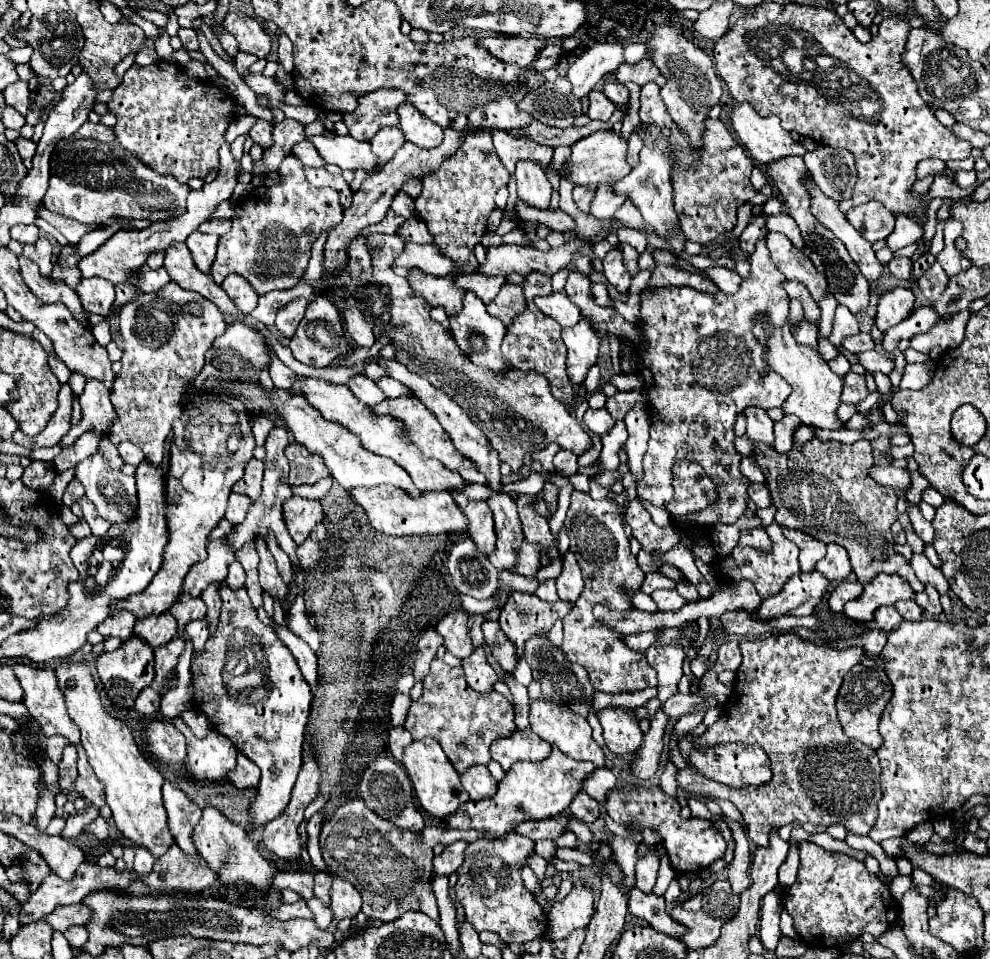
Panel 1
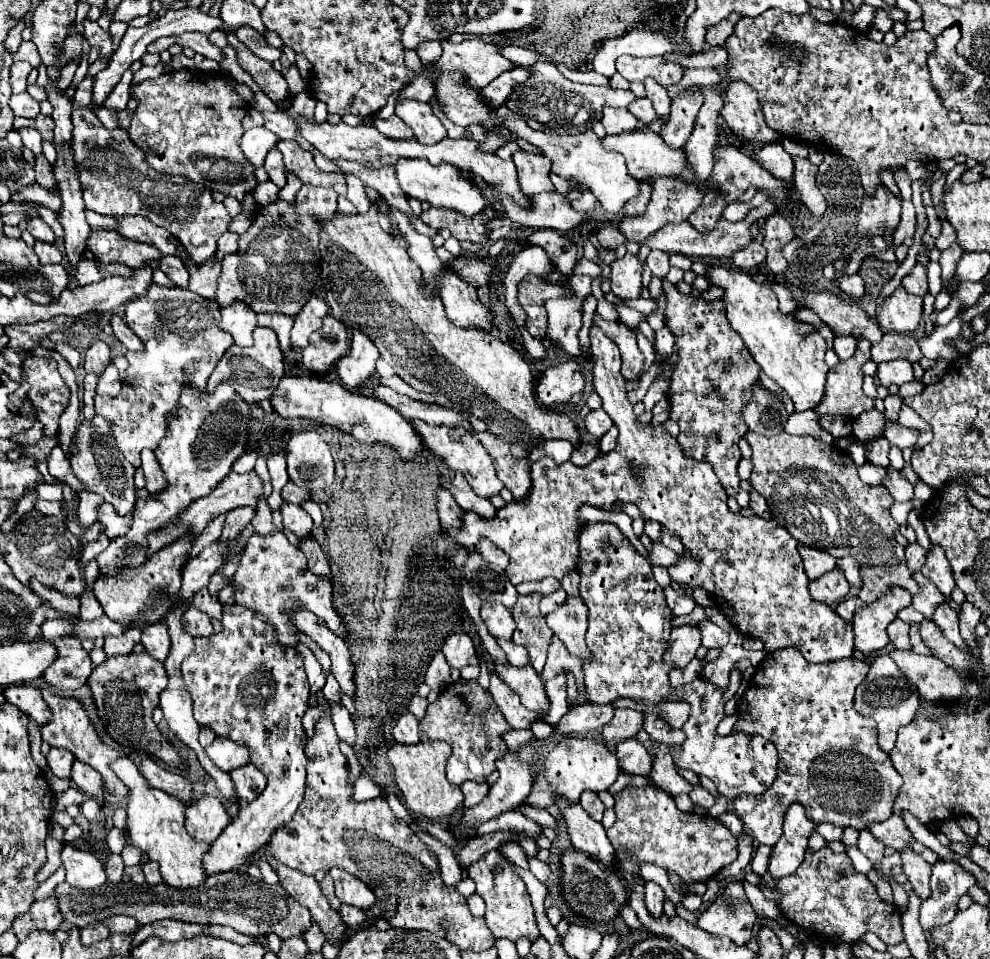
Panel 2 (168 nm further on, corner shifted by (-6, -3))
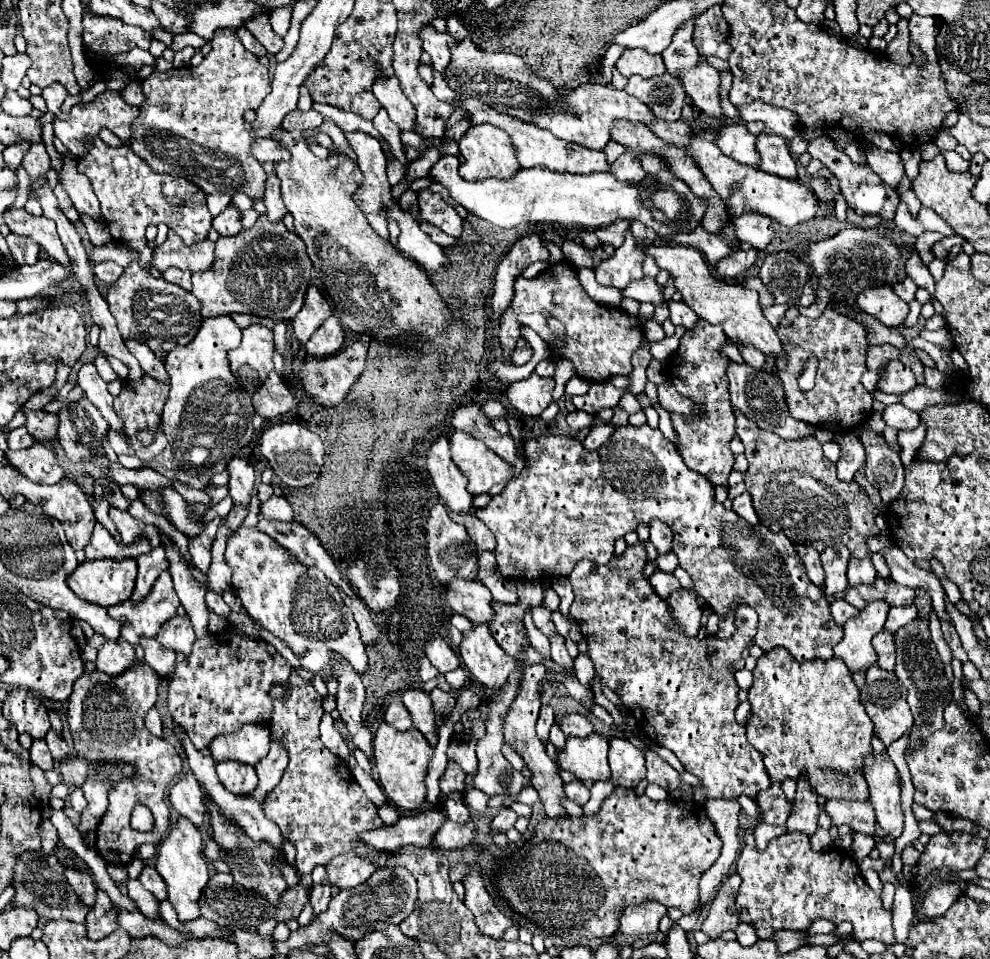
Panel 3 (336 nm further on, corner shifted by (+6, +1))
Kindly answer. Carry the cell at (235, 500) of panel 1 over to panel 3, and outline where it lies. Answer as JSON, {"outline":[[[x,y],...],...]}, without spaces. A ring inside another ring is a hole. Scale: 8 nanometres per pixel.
{"outline":[[[220,517],[212,519],[206,529],[190,539],[190,545],[188,545],[188,553],[190,553],[190,559],[194,563],[194,567],[200,571],[200,573],[208,573],[208,567],[210,567],[210,551],[212,551],[212,541],[216,537],[216,531],[218,531],[218,525],[220,525]]]}

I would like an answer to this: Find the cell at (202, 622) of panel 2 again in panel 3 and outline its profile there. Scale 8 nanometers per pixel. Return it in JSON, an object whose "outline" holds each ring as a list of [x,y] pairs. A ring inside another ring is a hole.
{"outline":[[[172,617],[168,619],[160,633],[156,635],[156,641],[164,647],[164,649],[172,649],[176,653],[184,653],[188,655],[188,651],[192,651],[194,645],[194,629],[192,623],[188,621],[188,617]]]}

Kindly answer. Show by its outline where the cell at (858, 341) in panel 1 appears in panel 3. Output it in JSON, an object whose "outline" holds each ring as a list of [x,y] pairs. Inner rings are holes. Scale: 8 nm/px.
{"outline":[[[884,343],[884,345],[872,347],[872,349],[868,351],[868,355],[870,355],[870,357],[868,357],[868,369],[876,371],[876,373],[882,373],[884,367],[886,367],[890,361],[894,361],[894,359],[900,357],[900,351],[898,351],[894,345]]]}

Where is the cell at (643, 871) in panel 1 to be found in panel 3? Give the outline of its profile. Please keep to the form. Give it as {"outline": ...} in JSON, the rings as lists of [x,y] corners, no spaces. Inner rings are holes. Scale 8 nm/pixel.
{"outline":[[[644,903],[644,905],[632,905],[626,907],[620,919],[620,931],[626,935],[652,935],[658,931],[660,919],[666,915],[664,905],[660,903]]]}

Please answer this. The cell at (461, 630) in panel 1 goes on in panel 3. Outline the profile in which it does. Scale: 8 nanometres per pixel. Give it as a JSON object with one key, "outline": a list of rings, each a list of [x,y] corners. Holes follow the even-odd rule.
{"outline":[[[434,639],[426,645],[426,657],[430,659],[430,663],[440,671],[440,673],[448,673],[458,669],[460,661],[456,651],[444,641],[444,639]]]}

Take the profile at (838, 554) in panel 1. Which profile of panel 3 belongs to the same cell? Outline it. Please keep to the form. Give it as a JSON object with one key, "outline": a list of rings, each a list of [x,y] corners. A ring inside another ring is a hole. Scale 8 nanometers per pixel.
{"outline":[[[872,557],[864,559],[850,559],[848,565],[848,581],[850,585],[860,585],[860,583],[874,583],[876,581],[876,569],[872,563]]]}

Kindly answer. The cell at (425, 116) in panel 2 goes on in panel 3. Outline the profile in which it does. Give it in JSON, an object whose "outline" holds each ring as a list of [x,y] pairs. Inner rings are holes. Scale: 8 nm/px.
{"outline":[[[380,75],[380,79],[376,79],[376,83],[372,85],[372,91],[374,91],[376,99],[380,101],[380,105],[388,111],[390,119],[402,131],[410,131],[414,127],[416,111],[414,111],[412,103],[408,103],[408,99],[404,99],[404,93],[400,91],[396,75],[392,75],[392,77]]]}

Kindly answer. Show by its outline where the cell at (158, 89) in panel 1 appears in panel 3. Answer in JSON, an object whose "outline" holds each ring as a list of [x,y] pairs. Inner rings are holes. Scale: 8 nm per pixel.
{"outline":[[[220,29],[214,33],[212,51],[204,57],[198,67],[180,67],[170,69],[166,73],[154,71],[148,79],[142,81],[142,91],[146,95],[146,103],[140,105],[140,115],[132,123],[132,151],[144,159],[156,173],[180,175],[194,185],[198,185],[204,193],[246,193],[250,199],[264,197],[264,183],[266,171],[262,165],[252,157],[250,145],[252,137],[244,125],[244,113],[260,107],[262,99],[270,91],[270,77],[268,69],[260,65],[258,57],[244,49],[240,43],[236,29]]]}

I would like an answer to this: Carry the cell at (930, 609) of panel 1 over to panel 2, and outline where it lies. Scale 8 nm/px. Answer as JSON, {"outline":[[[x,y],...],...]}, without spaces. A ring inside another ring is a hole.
{"outline":[[[940,603],[936,609],[934,609],[934,615],[932,615],[932,621],[944,631],[944,635],[958,647],[964,647],[966,641],[962,639],[960,635],[960,629],[958,629],[958,613],[946,605],[946,603]]]}

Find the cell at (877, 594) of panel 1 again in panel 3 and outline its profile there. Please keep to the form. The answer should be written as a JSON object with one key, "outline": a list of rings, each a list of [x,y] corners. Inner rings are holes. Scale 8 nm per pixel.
{"outline":[[[874,601],[860,611],[858,617],[844,623],[844,637],[834,647],[834,655],[846,663],[850,673],[868,671],[876,663],[872,637],[882,631],[888,615],[886,601]]]}

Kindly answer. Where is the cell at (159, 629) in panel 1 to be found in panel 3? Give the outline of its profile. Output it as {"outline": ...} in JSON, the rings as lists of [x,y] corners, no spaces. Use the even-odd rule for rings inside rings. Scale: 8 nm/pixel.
{"outline":[[[140,639],[140,645],[144,647],[144,661],[160,675],[168,675],[172,679],[174,675],[174,659],[176,659],[176,653],[174,651],[168,651],[164,647],[160,647],[160,643],[156,643],[156,639]]]}

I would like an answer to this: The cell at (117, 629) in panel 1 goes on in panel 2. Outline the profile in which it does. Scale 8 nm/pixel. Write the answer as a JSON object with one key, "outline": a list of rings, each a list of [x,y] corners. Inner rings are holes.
{"outline":[[[136,625],[136,627],[130,627],[128,631],[124,631],[124,635],[120,637],[114,637],[114,635],[108,635],[106,641],[104,641],[104,651],[108,657],[112,655],[126,655],[134,649],[136,643],[140,643],[140,633],[142,629]]]}

